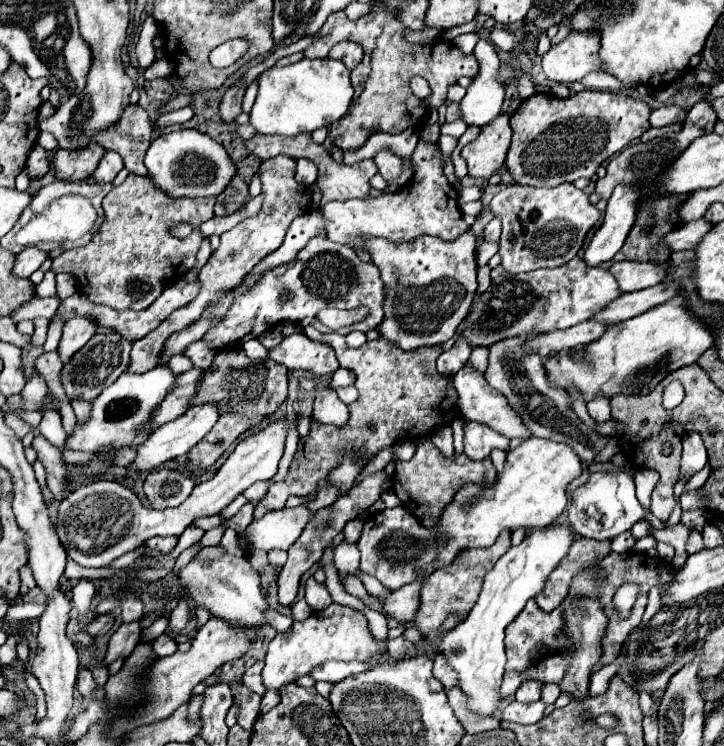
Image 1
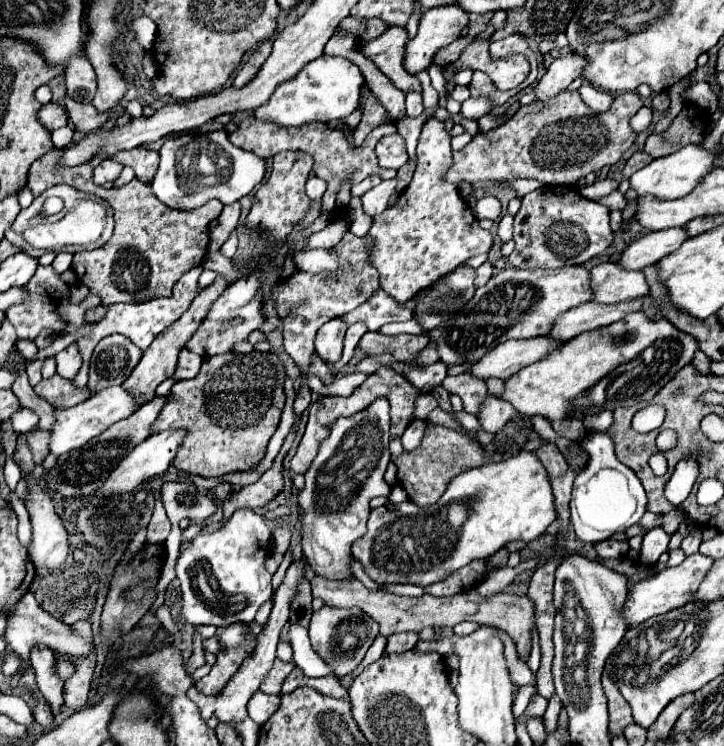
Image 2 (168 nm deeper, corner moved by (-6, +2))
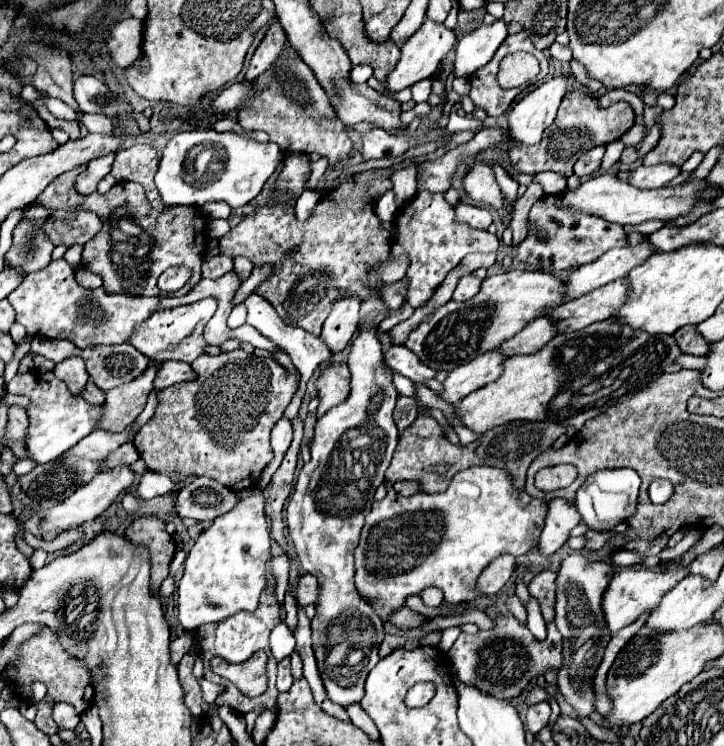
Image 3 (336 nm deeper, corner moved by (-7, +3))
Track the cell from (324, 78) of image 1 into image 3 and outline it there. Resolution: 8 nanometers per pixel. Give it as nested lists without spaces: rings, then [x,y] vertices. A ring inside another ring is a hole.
[[[355,65],[349,73],[349,81],[359,85],[359,83],[367,83],[367,79],[373,75],[373,69],[369,65]]]

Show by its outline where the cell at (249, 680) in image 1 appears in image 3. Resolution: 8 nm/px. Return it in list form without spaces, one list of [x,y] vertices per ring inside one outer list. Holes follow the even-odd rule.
[[[283,659],[277,663],[277,689],[279,691],[287,691],[293,683],[291,677],[291,669],[289,669],[289,659]]]

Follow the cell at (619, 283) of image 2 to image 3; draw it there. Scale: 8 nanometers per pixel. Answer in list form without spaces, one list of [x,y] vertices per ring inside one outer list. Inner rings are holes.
[[[617,279],[607,285],[601,285],[599,289],[593,289],[591,293],[585,293],[585,297],[563,303],[559,309],[555,309],[555,313],[551,313],[551,317],[565,333],[577,331],[595,321],[605,321],[615,315],[627,301],[627,295],[629,281]]]

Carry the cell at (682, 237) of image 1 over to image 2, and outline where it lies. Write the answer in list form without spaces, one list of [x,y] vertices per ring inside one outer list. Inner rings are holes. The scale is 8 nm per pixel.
[[[668,228],[668,230],[648,232],[644,236],[640,236],[638,240],[630,242],[622,250],[616,264],[626,270],[642,270],[646,266],[656,264],[666,254],[674,252],[684,240],[686,240],[684,228]]]

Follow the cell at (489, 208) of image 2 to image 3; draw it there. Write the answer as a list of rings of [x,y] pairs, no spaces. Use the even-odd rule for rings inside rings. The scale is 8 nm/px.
[[[457,203],[455,205],[457,209],[457,221],[463,221],[475,229],[487,229],[493,219],[491,219],[491,213],[489,209],[485,207],[475,207],[475,205],[465,205],[465,203]]]

